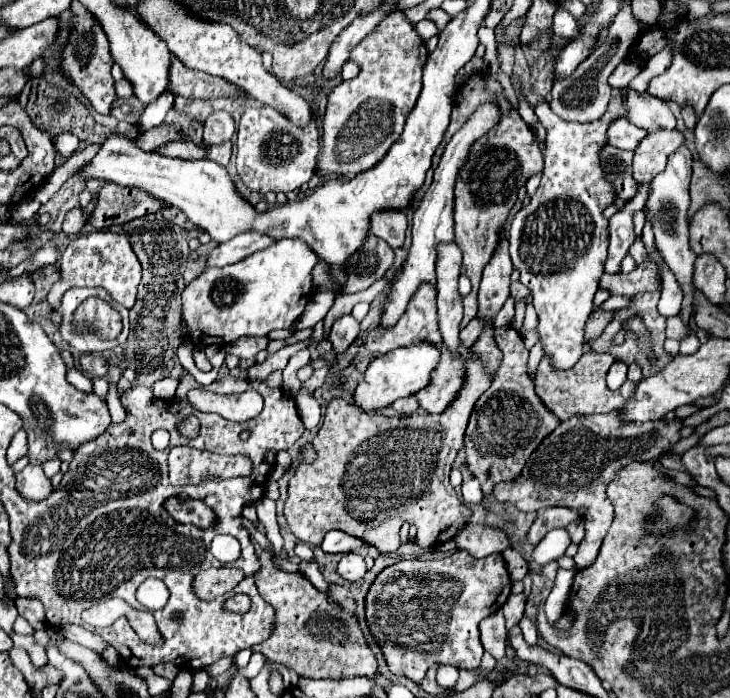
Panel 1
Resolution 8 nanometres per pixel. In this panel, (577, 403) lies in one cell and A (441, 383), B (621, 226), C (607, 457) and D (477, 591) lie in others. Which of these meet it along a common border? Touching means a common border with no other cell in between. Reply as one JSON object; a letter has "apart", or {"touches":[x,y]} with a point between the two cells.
{"A":"apart","B":"apart","C":{"touches":[589,414]},"D":"apart"}

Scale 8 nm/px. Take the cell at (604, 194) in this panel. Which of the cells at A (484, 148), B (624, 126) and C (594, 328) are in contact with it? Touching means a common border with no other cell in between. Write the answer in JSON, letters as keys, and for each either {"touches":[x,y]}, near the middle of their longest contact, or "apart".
{"A":{"touches":[543,162]},"B":{"touches":[610,125]},"C":{"touches":[585,324]}}

